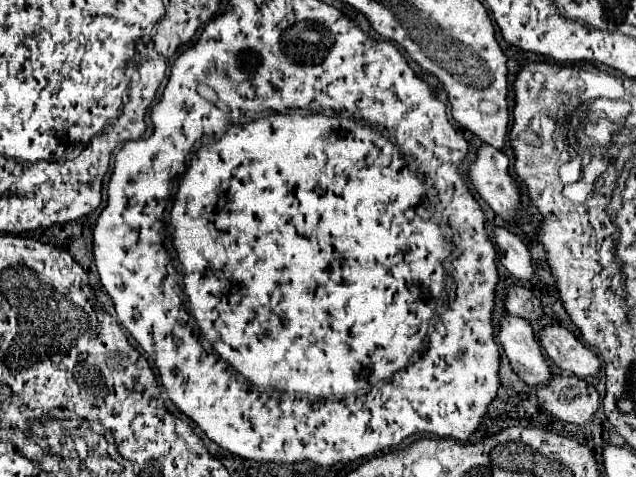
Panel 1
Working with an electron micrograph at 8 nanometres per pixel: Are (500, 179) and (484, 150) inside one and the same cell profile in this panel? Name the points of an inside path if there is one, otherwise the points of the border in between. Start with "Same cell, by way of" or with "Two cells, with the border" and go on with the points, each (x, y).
Same cell, by way of (497, 176)

